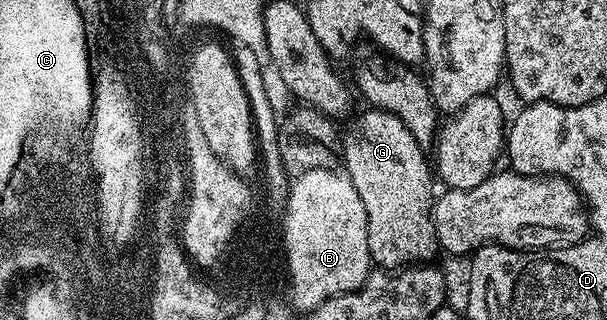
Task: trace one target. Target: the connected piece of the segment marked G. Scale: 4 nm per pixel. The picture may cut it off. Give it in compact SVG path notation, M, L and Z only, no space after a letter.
M370 107L369 112L365 112L362 116L357 116L353 120L353 125L343 132L343 170L351 178L351 182L355 186L355 190L359 190L359 198L363 202L363 210L367 210L367 246L369 247L369 259L374 265L380 266L385 270L396 270L406 266L420 266L426 262L432 261L433 255L438 255L439 245L437 243L437 235L435 234L435 226L433 225L433 202L435 199L435 191L433 192L433 184L435 185L435 176L431 171L431 164L425 161L426 149L417 141L415 134L411 134L411 130L407 130L407 126L403 126L403 122L395 114L386 112L384 108Z

